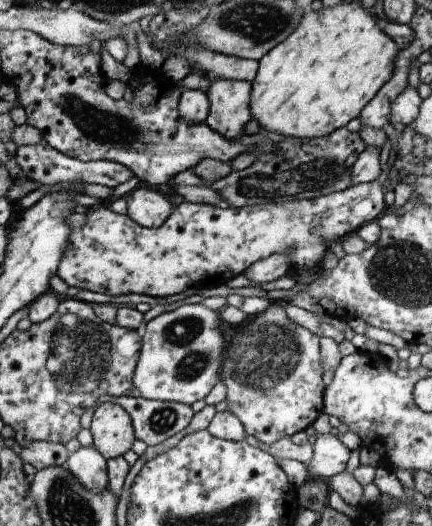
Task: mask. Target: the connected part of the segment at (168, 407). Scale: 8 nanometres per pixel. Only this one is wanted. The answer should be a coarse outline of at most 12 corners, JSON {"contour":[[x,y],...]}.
{"contour":[[120,396],[136,440],[161,444],[185,429],[182,403]]}

